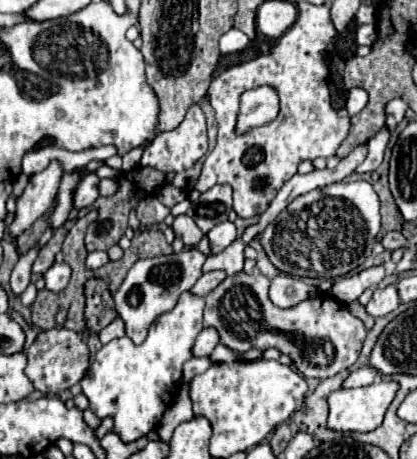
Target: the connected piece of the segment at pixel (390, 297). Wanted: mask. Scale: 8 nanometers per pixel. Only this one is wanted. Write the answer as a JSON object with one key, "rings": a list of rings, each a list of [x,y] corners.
{"rings":[[[385,286],[385,288],[377,288],[373,292],[373,298],[369,300],[369,304],[365,308],[367,308],[367,314],[371,314],[373,318],[379,318],[379,316],[387,316],[397,306],[399,306],[397,288],[395,286]]]}

